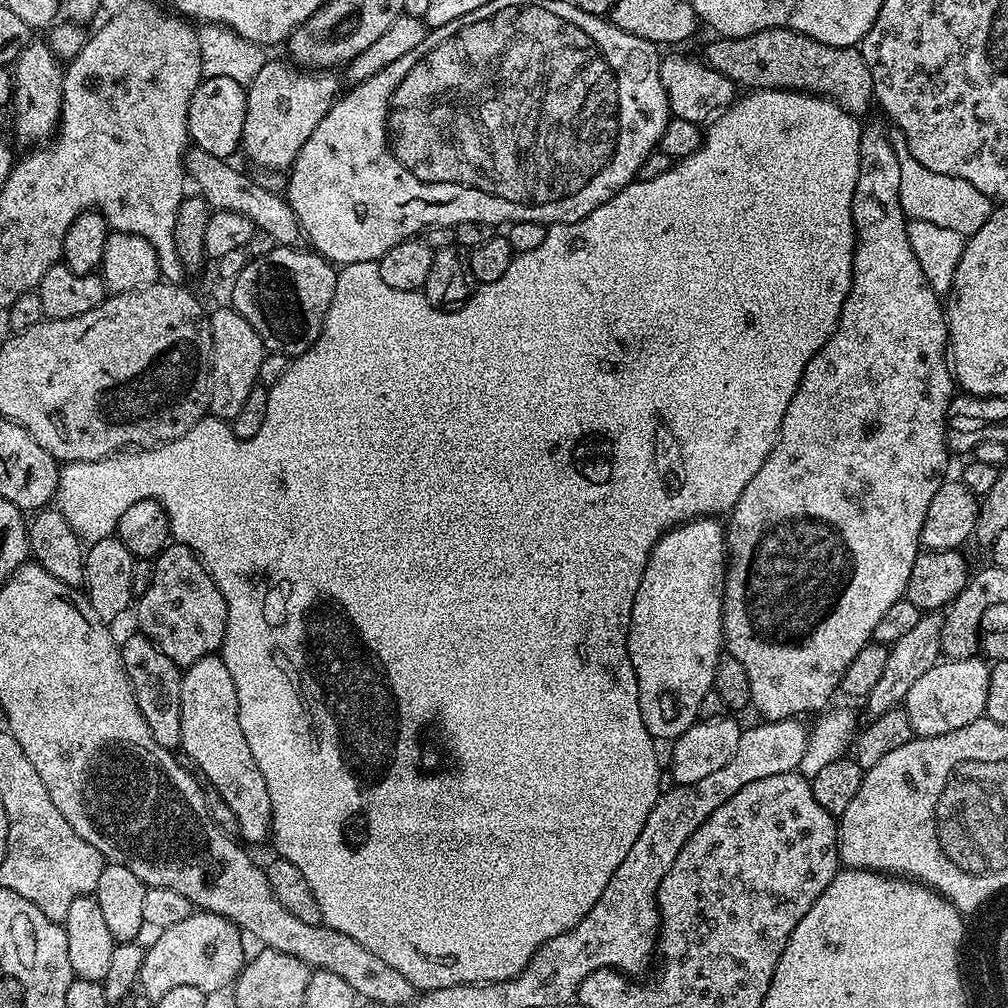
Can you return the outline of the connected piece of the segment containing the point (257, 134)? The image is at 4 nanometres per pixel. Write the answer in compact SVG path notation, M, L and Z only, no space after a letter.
M269 59L262 70L258 70L258 78L254 78L246 88L248 97L242 150L253 160L253 165L261 168L291 169L302 146L306 146L306 138L310 138L322 118L326 118L341 91L331 71L305 70L284 60Z

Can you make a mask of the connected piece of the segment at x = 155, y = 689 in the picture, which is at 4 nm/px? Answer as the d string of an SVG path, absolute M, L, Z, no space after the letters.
M135 635L122 640L119 649L124 673L132 684L134 698L138 702L138 710L142 718L146 718L146 726L150 726L150 734L154 734L154 742L158 742L158 746L169 750L179 749L182 738L181 665L166 658L166 654L162 654L162 650L158 650L155 642L147 636Z

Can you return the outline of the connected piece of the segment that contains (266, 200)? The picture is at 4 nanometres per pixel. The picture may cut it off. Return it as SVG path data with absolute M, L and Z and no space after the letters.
M192 146L184 153L184 167L191 183L193 180L200 187L197 188L199 195L207 200L209 209L237 212L250 218L253 229L270 234L270 238L274 238L276 245L282 248L295 248L305 239L304 230L287 199L279 191L271 192L256 185L247 171L239 172L227 159Z

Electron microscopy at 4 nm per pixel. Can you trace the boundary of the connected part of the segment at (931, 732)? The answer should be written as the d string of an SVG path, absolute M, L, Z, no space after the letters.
M980 658L945 659L926 670L926 674L922 674L922 678L910 686L902 705L912 723L913 733L917 737L937 736L970 726L970 722L981 719L988 707L989 671L989 665Z

